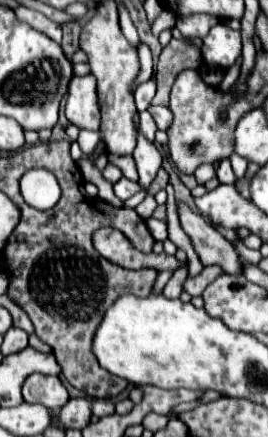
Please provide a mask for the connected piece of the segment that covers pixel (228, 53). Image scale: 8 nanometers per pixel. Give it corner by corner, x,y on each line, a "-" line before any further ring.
218,23
204,37
202,59
210,65
228,69
240,57
240,33
230,29
226,23

